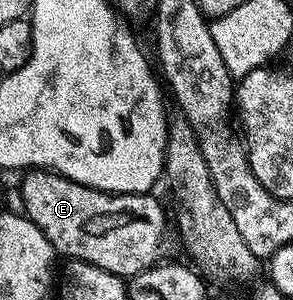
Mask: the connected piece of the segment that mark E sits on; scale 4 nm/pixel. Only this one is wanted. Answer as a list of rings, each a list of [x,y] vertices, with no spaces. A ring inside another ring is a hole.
[[[32,168],[22,174],[21,190],[24,197],[26,217],[49,239],[56,254],[72,261],[85,261],[118,277],[130,279],[154,266],[160,260],[163,236],[167,233],[169,217],[163,214],[163,205],[151,193],[102,193],[100,189],[90,189],[67,177],[46,169]]]

